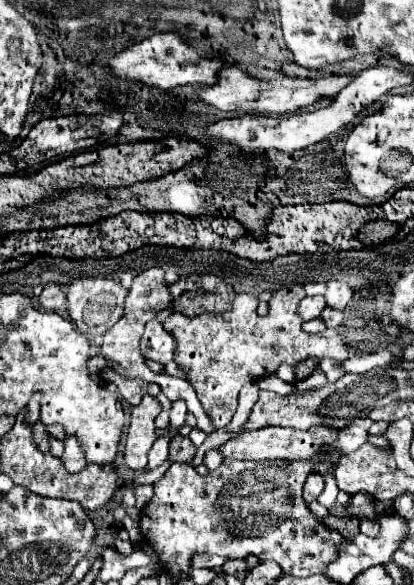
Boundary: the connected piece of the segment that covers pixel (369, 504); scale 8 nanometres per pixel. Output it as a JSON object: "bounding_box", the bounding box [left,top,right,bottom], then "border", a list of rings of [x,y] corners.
{"bounding_box":[349,493,377,519],"border":[[[357,493],[351,499],[349,511],[357,517],[369,517],[369,519],[377,519],[377,511],[375,511],[375,499],[371,495],[365,493]]]}

